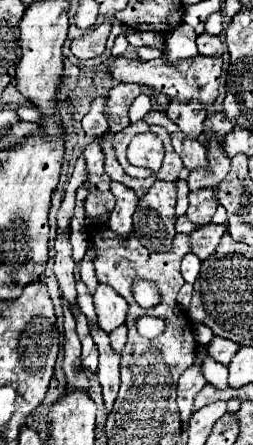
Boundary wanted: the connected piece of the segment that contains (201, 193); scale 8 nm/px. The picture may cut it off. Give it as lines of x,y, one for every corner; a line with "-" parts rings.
198,189
198,191
190,191
188,193
190,205
186,211
186,217
196,225
202,227
206,223
210,223
216,207
218,207
218,199
214,197
212,189

